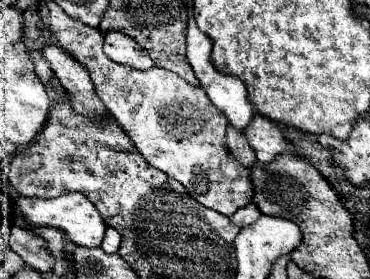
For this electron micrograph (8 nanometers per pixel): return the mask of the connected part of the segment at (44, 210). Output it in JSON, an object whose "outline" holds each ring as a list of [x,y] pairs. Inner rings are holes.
{"outline":[[[78,192],[58,199],[18,199],[16,205],[28,223],[58,227],[78,245],[84,245],[84,217],[100,217],[96,207]]]}

